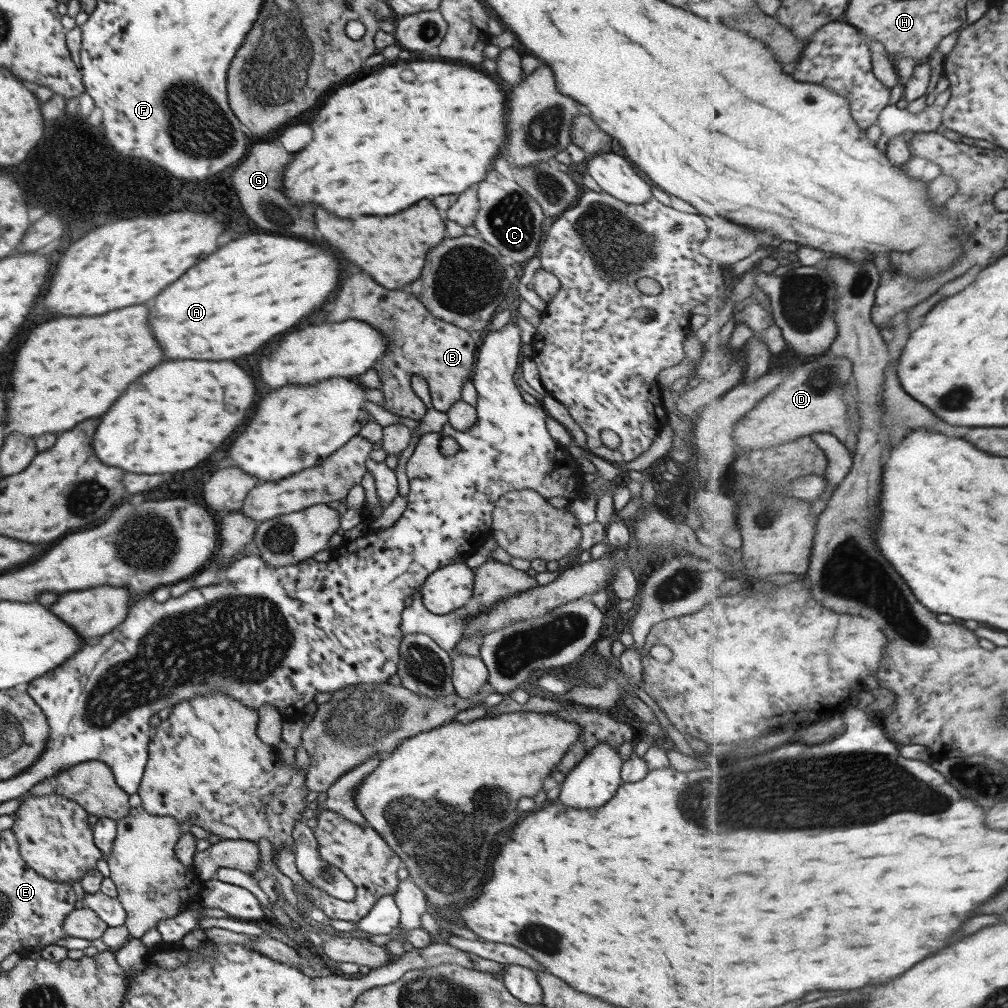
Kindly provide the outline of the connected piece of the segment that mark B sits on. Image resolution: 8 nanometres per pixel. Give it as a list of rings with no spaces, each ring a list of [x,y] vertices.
[[[346,274],[342,278],[338,294],[332,300],[332,310],[326,314],[326,322],[342,322],[350,318],[370,324],[388,340],[386,353],[372,365],[381,376],[380,390],[384,401],[380,406],[384,410],[417,421],[424,417],[428,408],[414,393],[410,385],[412,376],[426,380],[432,408],[438,412],[447,413],[461,400],[462,385],[472,378],[479,347],[468,331],[435,317],[408,290],[384,290],[364,274]]]

